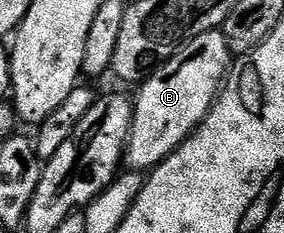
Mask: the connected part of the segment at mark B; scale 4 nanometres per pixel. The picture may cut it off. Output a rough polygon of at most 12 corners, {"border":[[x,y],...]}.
{"border":[[220,30],[133,97],[125,167],[146,174],[209,114],[231,67]]}

